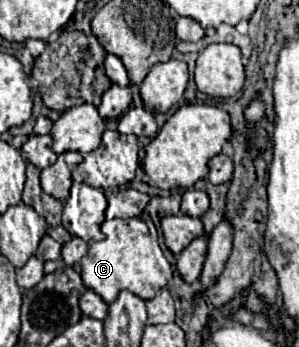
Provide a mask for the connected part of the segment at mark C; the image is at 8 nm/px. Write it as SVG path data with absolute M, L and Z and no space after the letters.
M145 216L133 218L114 218L112 221L104 221L102 233L106 235L102 241L94 241L88 249L88 253L82 257L82 281L88 289L98 293L106 303L116 301L118 293L122 289L138 295L140 299L152 299L156 297L162 287L165 287L173 276L173 267L166 259L158 242L157 230L150 218Z

